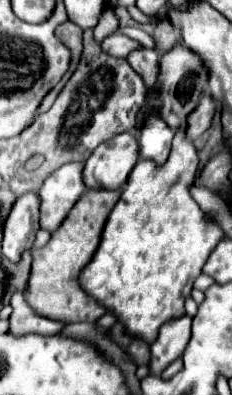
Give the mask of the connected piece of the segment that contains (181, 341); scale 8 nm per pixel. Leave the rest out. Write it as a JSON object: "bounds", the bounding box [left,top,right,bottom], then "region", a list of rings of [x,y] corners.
{"bounds":[149,314,191,376],"region":[[[185,314],[179,320],[161,326],[157,340],[151,344],[149,372],[151,376],[161,376],[161,372],[183,354],[191,340],[191,318]]]}

